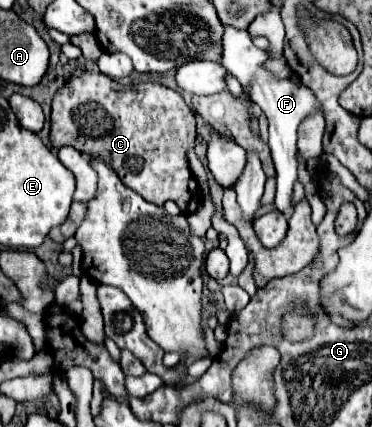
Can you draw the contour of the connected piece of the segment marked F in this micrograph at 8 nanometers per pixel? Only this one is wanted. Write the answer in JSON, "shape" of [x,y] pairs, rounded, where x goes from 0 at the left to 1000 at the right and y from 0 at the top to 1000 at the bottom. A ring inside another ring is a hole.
{"shape":[[[608,61],[602,75],[602,94],[597,94],[597,150],[613,169],[624,169],[651,201],[672,206],[672,230],[677,239],[688,239],[704,262],[720,276],[726,290],[726,323],[720,323],[720,342],[731,351],[731,375],[742,389],[742,422],[747,422],[747,445],[742,445],[742,487],[753,496],[780,487],[780,459],[785,459],[785,436],[801,422],[796,407],[796,323],[801,323],[801,295],[806,286],[839,267],[844,258],[866,258],[860,239],[849,234],[844,215],[823,201],[801,201],[790,197],[780,183],[769,187],[747,187],[737,183],[726,169],[715,169],[704,159],[704,150],[720,141],[715,117],[688,112],[677,103],[677,89],[667,80],[667,70],[634,70],[624,61]]]}

